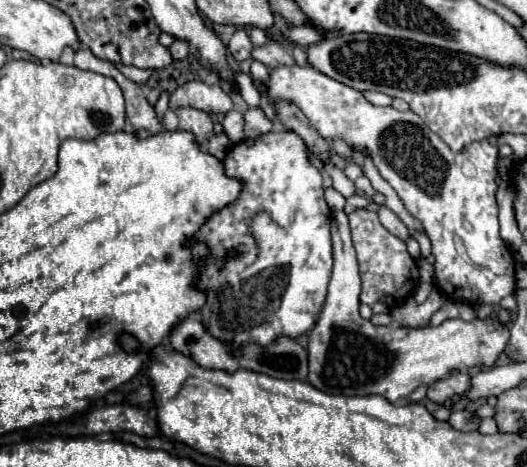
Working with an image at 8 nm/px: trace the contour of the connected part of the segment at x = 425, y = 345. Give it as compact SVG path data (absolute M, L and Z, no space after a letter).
M333 211L331 215L331 237L333 237L333 273L329 281L329 293L319 313L315 327L309 333L309 383L317 389L333 395L381 395L391 403L405 399L419 385L431 385L451 373L469 371L473 367L493 367L497 357L503 353L509 341L509 323L501 323L499 315L489 315L485 319L475 317L473 321L463 319L447 319L441 325L425 325L425 327L403 327L403 325L387 325L375 327L371 321L359 315L359 293L361 293L361 277L357 267L357 257L351 243L349 219L345 211Z

